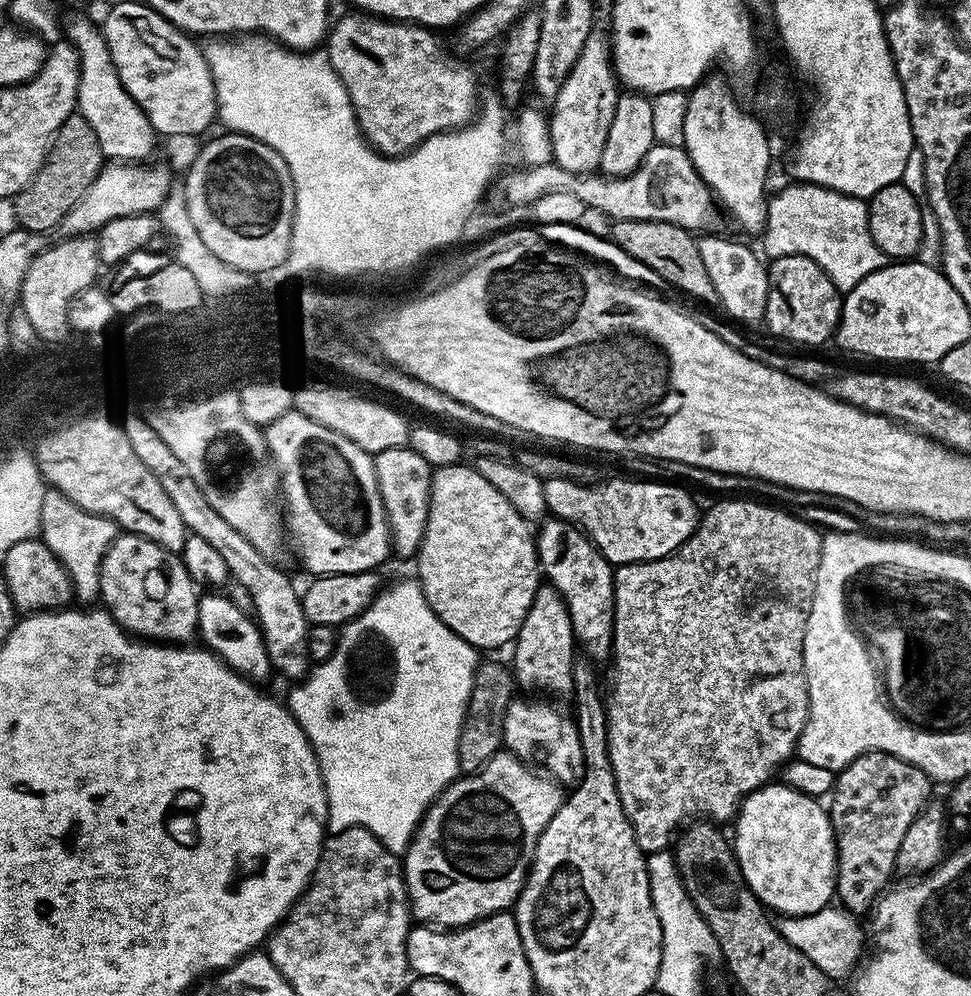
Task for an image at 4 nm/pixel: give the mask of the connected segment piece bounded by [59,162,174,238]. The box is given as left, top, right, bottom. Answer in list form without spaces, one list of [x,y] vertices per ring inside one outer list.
[[[108,162],[101,168],[98,178],[86,190],[86,194],[66,214],[59,231],[65,237],[95,234],[100,227],[114,218],[143,212],[155,213],[166,199],[174,176],[163,163],[153,162]]]

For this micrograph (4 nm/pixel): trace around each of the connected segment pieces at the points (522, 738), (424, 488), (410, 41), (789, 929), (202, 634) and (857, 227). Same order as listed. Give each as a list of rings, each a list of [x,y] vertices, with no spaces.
[[[513,698],[510,706],[506,706],[506,714],[502,718],[502,738],[503,751],[516,756],[523,764],[539,766],[565,789],[575,788],[584,776],[580,731],[576,728],[575,719],[569,713],[567,716],[556,704],[547,704],[544,700]]]
[[[409,446],[391,448],[375,453],[378,490],[382,494],[384,509],[388,515],[388,529],[392,531],[392,550],[398,557],[415,557],[426,530],[426,518],[430,506],[430,490],[434,468],[421,454]]]
[[[367,14],[344,16],[329,27],[326,37],[328,61],[338,74],[342,86],[360,121],[360,131],[371,147],[382,156],[405,156],[426,138],[439,132],[464,127],[477,115],[476,80],[464,64],[451,60],[440,49],[437,33],[421,24],[405,24],[403,20],[386,20]]]
[[[829,906],[809,916],[783,917],[778,929],[787,944],[810,958],[810,962],[814,962],[814,966],[818,966],[825,976],[835,978],[846,975],[848,971],[851,973],[861,963],[866,952],[866,946],[864,948],[860,938],[860,928],[851,919],[855,920],[839,907]]]
[[[220,594],[201,595],[198,606],[198,636],[203,647],[209,652],[213,652],[218,659],[223,660],[228,667],[245,676],[253,682],[261,682],[268,676],[268,672],[273,671],[266,646],[264,645],[264,635],[251,615],[240,609],[239,603],[228,596],[216,596]]]
[[[792,182],[789,185],[768,200],[767,222],[760,238],[767,259],[808,257],[823,269],[842,294],[847,294],[874,270],[885,267],[888,257],[878,250],[870,234],[865,199],[817,184]]]

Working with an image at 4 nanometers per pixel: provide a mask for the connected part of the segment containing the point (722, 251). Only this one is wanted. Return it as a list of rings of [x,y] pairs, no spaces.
[[[704,234],[698,240],[702,264],[715,286],[716,297],[732,317],[742,322],[759,323],[764,317],[766,298],[769,296],[767,265],[763,261],[761,263],[761,257],[748,247],[718,235]]]

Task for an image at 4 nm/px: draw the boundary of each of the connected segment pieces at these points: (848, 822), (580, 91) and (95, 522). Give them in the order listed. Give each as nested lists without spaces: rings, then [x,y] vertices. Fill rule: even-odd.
[[[863,752],[861,756],[854,758],[854,762],[850,762],[843,770],[836,773],[836,782],[832,785],[830,793],[830,801],[832,800],[830,815],[832,817],[832,829],[836,835],[836,896],[838,900],[841,900],[839,903],[849,913],[857,914],[856,912],[864,911],[864,913],[867,913],[875,905],[881,893],[889,887],[890,881],[888,879],[891,878],[892,872],[897,871],[896,859],[898,858],[898,850],[902,846],[902,838],[906,838],[906,830],[910,826],[910,822],[914,822],[914,818],[918,818],[920,811],[929,804],[931,796],[928,795],[931,794],[932,788],[934,788],[933,781],[929,780],[928,775],[921,768],[885,752]]]
[[[600,26],[593,27],[574,70],[551,101],[552,118],[547,121],[552,139],[552,160],[562,170],[577,174],[592,174],[599,169],[602,149],[606,147],[606,134],[610,134],[610,122],[614,122],[614,110],[618,95],[618,81],[612,63],[610,36]]]
[[[55,490],[45,491],[42,498],[42,518],[39,539],[55,554],[72,583],[72,595],[81,605],[88,606],[100,595],[100,567],[106,550],[118,535],[116,523],[110,518],[82,510]]]

